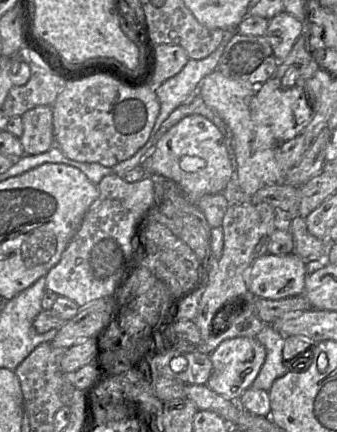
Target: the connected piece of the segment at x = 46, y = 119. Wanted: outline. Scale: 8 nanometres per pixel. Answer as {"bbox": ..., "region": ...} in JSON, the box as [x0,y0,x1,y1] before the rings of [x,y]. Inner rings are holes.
{"bbox":[20,106,55,155],"region":[[[38,106],[21,116],[23,134],[20,137],[25,155],[47,152],[55,145],[51,106]]]}

